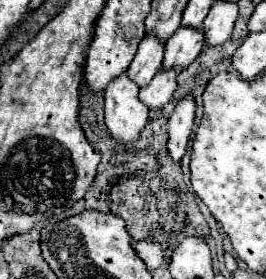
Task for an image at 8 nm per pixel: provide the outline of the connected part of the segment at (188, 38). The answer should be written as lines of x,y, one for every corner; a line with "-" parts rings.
181,26
167,42
165,42
165,58
163,68
185,68
189,66
199,52
203,50
203,30
191,30

